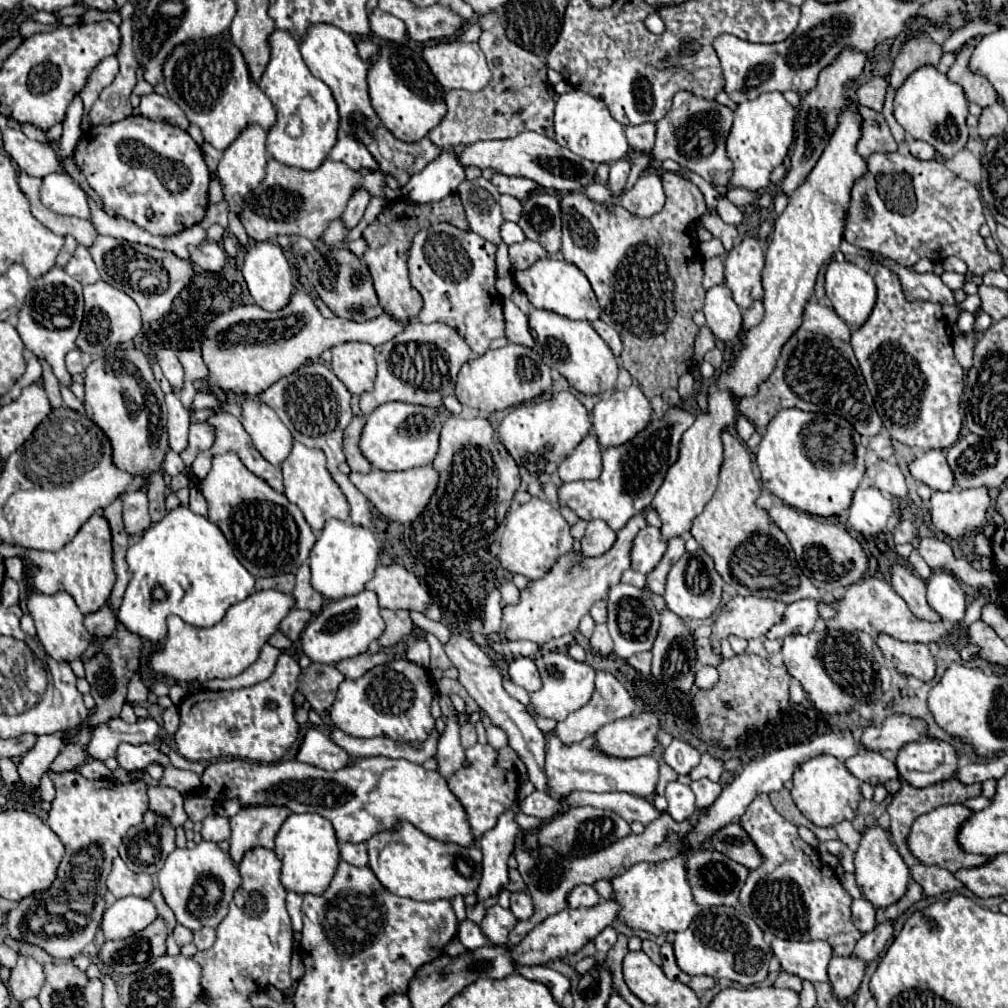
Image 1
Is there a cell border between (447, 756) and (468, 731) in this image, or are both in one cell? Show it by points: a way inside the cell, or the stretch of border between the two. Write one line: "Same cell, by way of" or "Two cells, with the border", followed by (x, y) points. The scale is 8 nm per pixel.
Two cells, with the border (461, 724), (461, 744), (466, 751)

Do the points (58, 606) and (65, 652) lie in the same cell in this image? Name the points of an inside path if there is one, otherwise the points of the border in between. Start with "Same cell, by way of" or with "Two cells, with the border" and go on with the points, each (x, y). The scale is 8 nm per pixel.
Same cell, by way of (61, 627)

